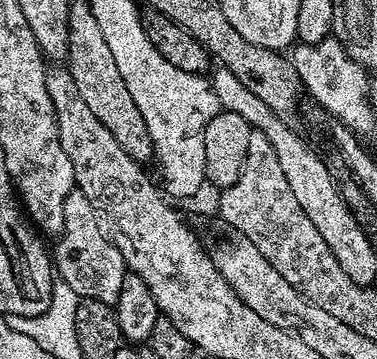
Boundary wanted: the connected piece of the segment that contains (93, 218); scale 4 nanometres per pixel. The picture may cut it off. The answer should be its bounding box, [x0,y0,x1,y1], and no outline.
[53,190,129,306]

